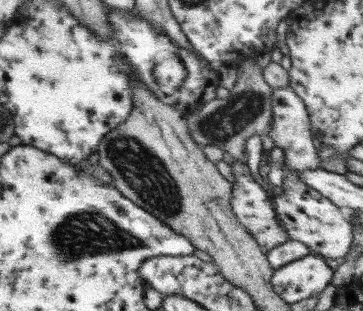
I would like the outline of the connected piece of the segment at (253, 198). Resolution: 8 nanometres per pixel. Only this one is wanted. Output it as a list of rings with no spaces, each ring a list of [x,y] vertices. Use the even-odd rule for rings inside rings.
[[[236,159],[232,169],[236,179],[233,192],[233,207],[236,209],[242,224],[244,224],[245,227],[257,237],[258,242],[269,251],[281,247],[290,241],[290,231],[283,225],[279,217],[277,208],[275,207],[275,197],[269,188],[262,186],[260,182],[256,182],[256,178],[252,176],[252,168],[244,161]]]

